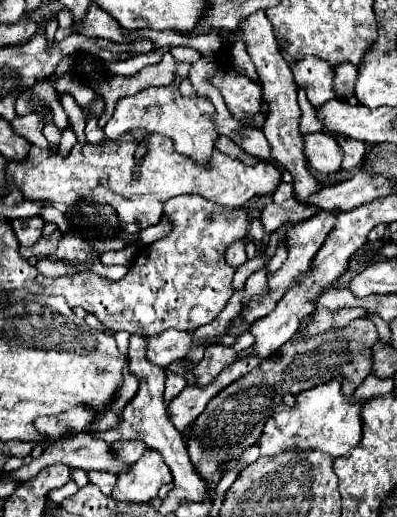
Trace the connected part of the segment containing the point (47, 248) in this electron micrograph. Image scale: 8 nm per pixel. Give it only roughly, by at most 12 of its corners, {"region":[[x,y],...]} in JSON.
{"region":[[55,231],[41,237],[37,245],[21,247],[19,253],[29,257],[51,257],[61,239]]}

